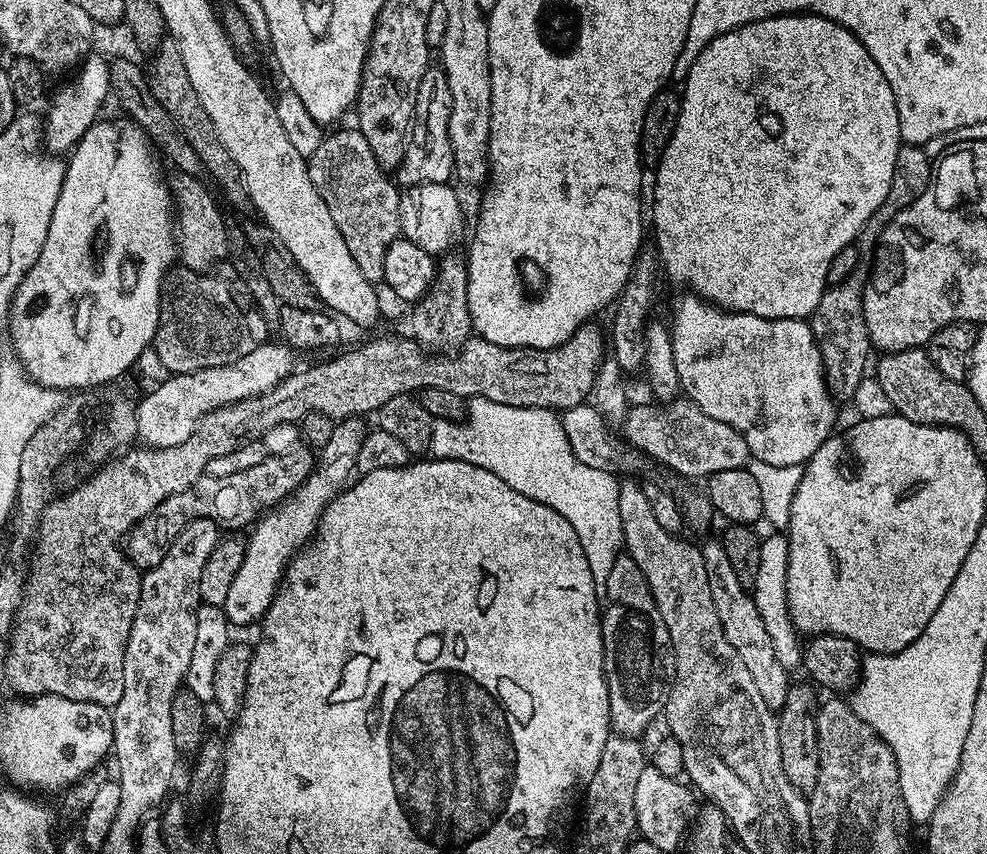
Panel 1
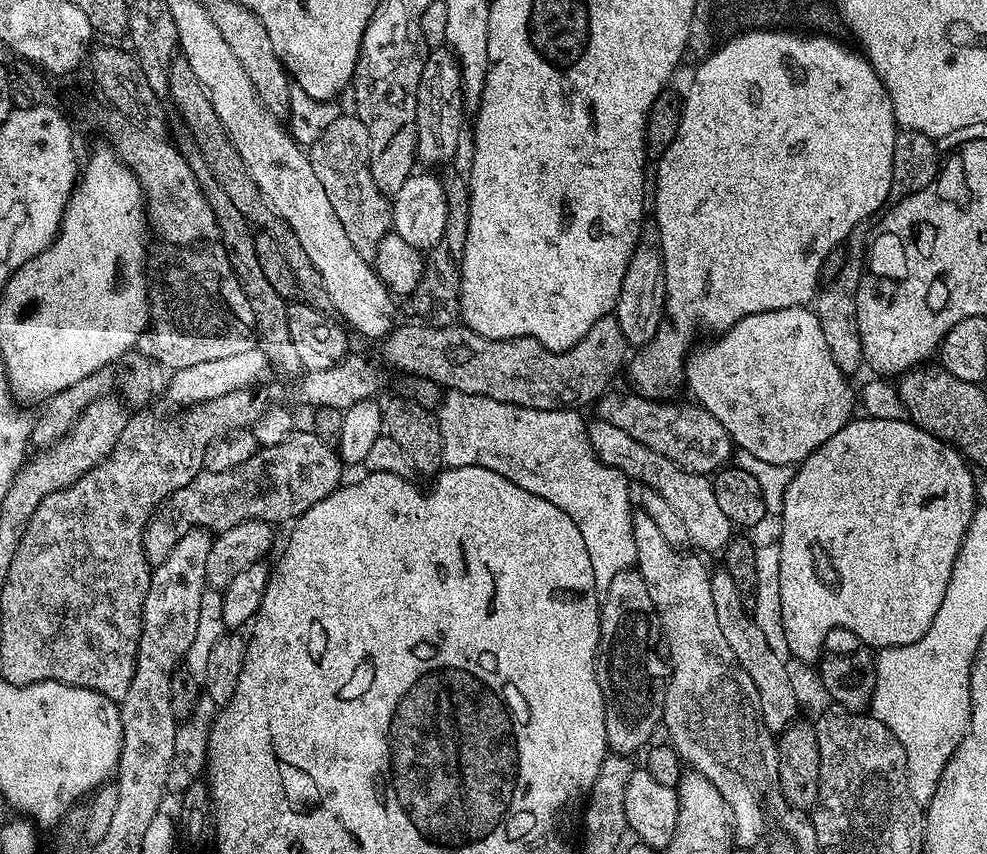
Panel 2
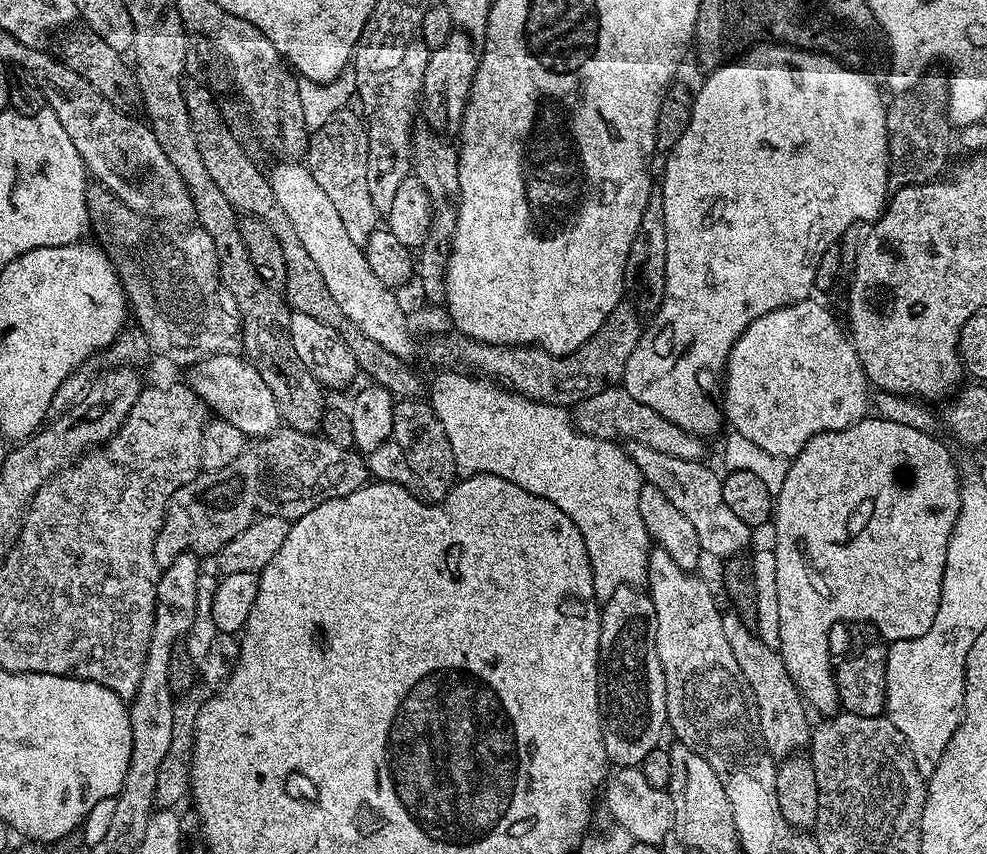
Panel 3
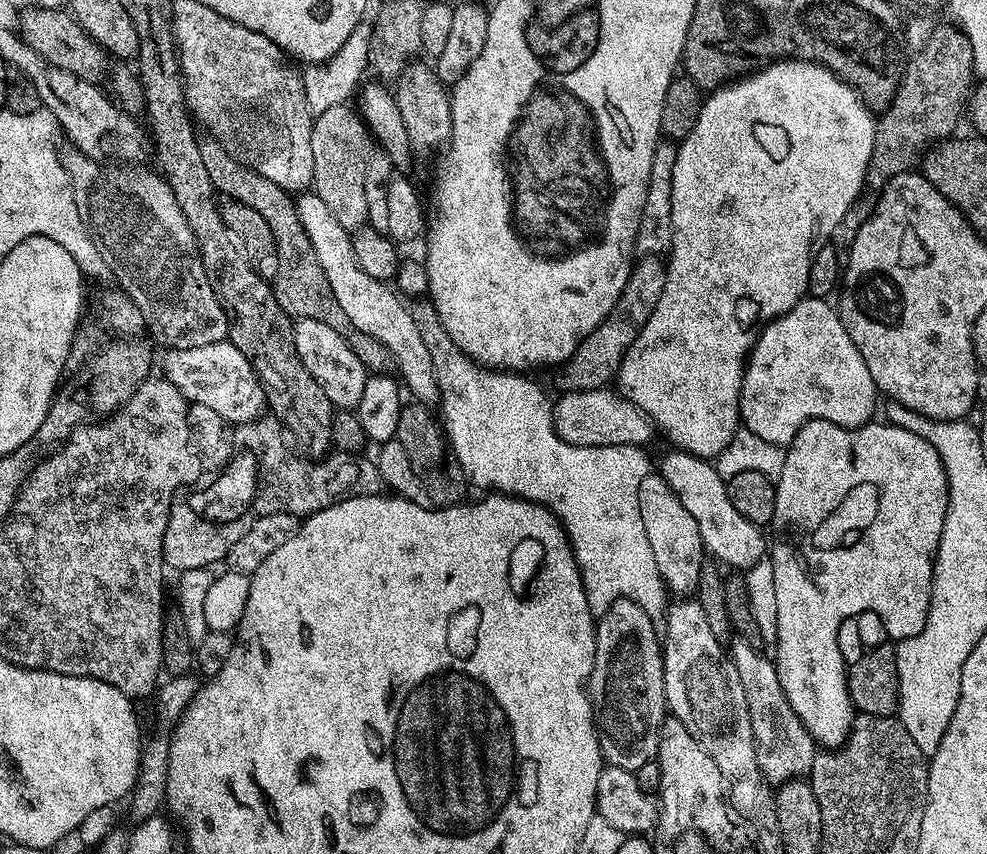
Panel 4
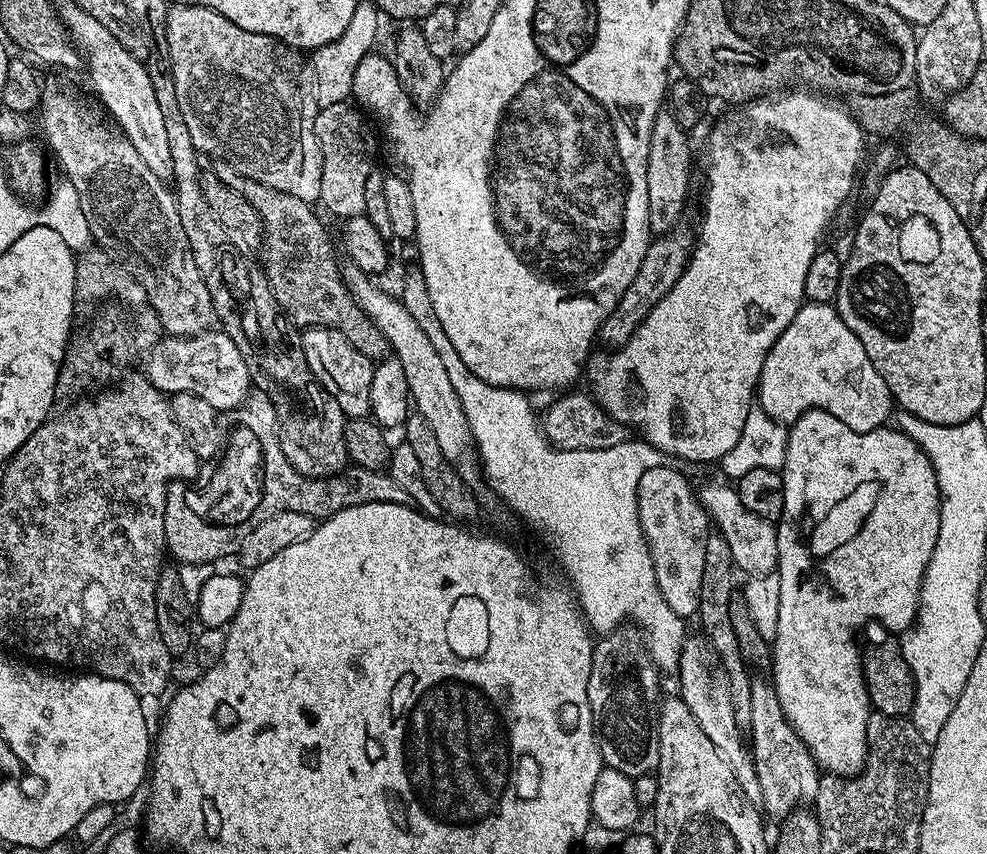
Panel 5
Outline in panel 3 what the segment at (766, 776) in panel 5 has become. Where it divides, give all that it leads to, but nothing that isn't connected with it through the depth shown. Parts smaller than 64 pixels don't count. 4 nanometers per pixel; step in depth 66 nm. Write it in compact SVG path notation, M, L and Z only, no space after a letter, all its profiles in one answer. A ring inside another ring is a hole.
M731 610L722 615L722 630L726 634L726 642L730 642L730 650L734 650L738 670L742 670L742 674L746 674L746 682L750 682L750 690L758 706L758 726L766 750L774 758L783 758L807 749L813 729L813 725L808 724L810 712L804 697L796 689L796 683L790 678L779 651L766 646L766 642L762 642L755 631L746 626L746 622L742 622L740 615Z

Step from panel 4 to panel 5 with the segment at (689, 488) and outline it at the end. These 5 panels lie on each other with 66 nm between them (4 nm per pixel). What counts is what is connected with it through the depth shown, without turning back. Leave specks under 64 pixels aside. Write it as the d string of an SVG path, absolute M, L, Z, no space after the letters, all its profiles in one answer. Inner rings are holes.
M731 483L699 485L700 505L708 514L715 531L730 546L733 565L748 576L767 576L775 573L778 562L776 524L742 506L739 494Z

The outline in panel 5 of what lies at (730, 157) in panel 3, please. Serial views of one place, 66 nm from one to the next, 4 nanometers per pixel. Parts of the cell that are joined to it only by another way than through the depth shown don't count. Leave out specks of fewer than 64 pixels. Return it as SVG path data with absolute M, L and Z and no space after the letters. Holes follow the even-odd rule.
M784 90L767 98L749 100L728 111L732 112L726 113L713 126L712 133L708 136L708 165L704 168L704 180L709 184L709 188L704 196L704 221L700 224L700 233L695 233L694 247L682 278L678 278L678 282L674 282L666 298L662 298L662 302L658 302L654 310L646 314L638 330L634 330L634 334L626 343L609 351L612 352L609 356L600 356L597 360L595 357L586 368L586 380L588 376L589 382L592 383L591 395L618 423L632 430L637 428L640 431L637 433L665 457L677 456L680 460L693 460L696 464L708 464L711 460L712 463L719 462L723 456L730 454L730 450L734 450L734 446L738 446L738 438L742 438L742 426L746 426L754 412L754 397L758 392L766 354L770 354L782 330L786 330L786 326L794 322L794 314L798 314L800 305L805 303L804 287L810 258L814 258L818 251L818 245L821 243L819 240L823 238L828 223L835 218L836 211L851 194L852 183L857 183L858 169L862 164L860 155L864 152L864 140L866 141L864 129L847 107L841 106L835 99L825 98L811 90Z

